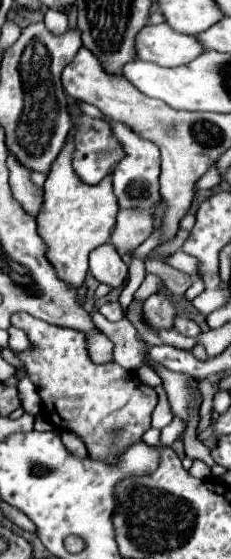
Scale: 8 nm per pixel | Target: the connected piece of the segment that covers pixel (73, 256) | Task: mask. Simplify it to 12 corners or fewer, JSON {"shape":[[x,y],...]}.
{"shape":[[67,141],[45,181],[37,233],[77,289],[117,217],[112,175],[85,185]]}

